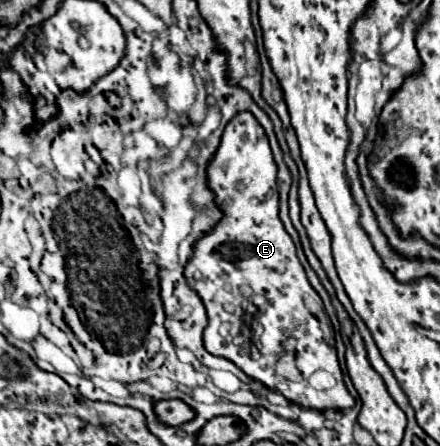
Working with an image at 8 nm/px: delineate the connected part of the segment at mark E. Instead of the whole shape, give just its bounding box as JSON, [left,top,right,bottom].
[183,111,355,411]

